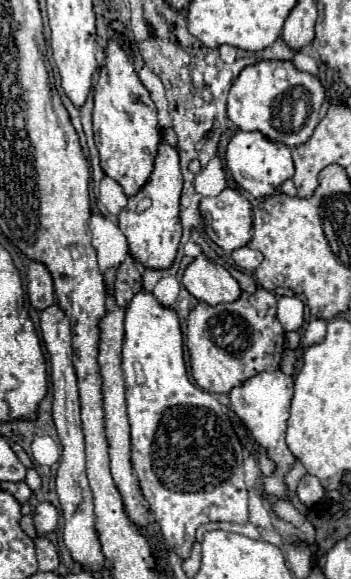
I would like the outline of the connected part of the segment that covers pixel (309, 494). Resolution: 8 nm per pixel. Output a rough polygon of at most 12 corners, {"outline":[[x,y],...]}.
{"outline":[[306,474],[298,484],[298,496],[314,508],[324,498],[316,476]]}

